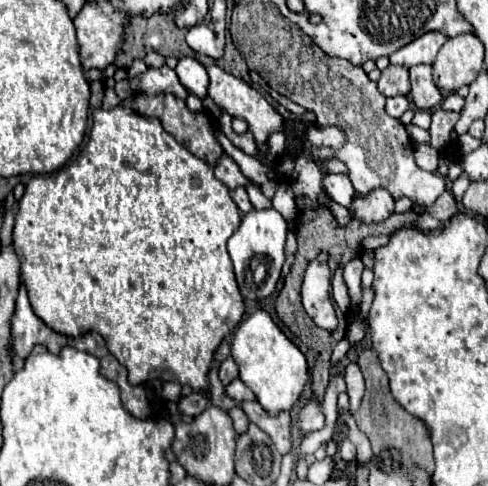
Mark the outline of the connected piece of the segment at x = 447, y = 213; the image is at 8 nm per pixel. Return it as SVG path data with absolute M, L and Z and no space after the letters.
M445 190L445 192L437 198L437 202L435 202L433 208L429 210L429 214L431 214L433 218L437 218L437 220L447 220L447 218L451 218L457 210L456 200L451 196L450 190Z

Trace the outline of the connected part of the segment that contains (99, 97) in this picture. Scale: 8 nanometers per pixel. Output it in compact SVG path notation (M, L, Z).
M93 82L91 84L91 108L101 108L101 102L103 102L103 84L101 82Z

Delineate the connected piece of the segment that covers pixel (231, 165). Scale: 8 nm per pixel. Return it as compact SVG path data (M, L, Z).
M223 156L223 160L215 166L215 176L233 192L237 186L245 186L249 184L251 180L245 178L239 170L239 166L233 162L233 158L229 156Z

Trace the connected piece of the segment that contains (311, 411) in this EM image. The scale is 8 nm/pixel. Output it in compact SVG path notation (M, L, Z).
M309 400L307 406L299 412L299 428L301 432L309 434L313 430L321 430L325 424L325 418L319 410L319 402L317 400Z

